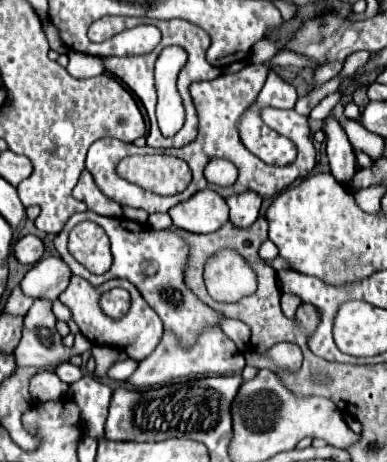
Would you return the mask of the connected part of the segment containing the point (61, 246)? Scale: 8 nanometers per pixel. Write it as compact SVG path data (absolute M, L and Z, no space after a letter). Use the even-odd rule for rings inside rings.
M86 210L70 217L64 230L56 236L54 246L56 246L58 254L62 256L62 260L68 264L68 268L72 270L72 274L88 280L92 286L100 286L102 282L106 282L110 278L130 280L138 288L142 298L150 304L150 308L160 316L164 330L172 332L176 336L176 340L180 342L180 346L184 346L184 348L192 346L204 328L208 328L208 326L220 328L220 320L224 318L224 314L220 314L220 312L212 310L210 306L202 304L200 300L196 300L194 292L184 284L184 270L186 270L186 262L190 256L190 248L188 248L188 242L178 234L176 228L154 230L148 224L138 224L128 218L108 218L108 216L100 216L96 212ZM84 221L96 222L98 226L106 230L110 240L112 266L102 276L94 276L92 272L88 272L82 264L78 264L70 256L70 252L66 248L68 232L72 230L72 226Z

